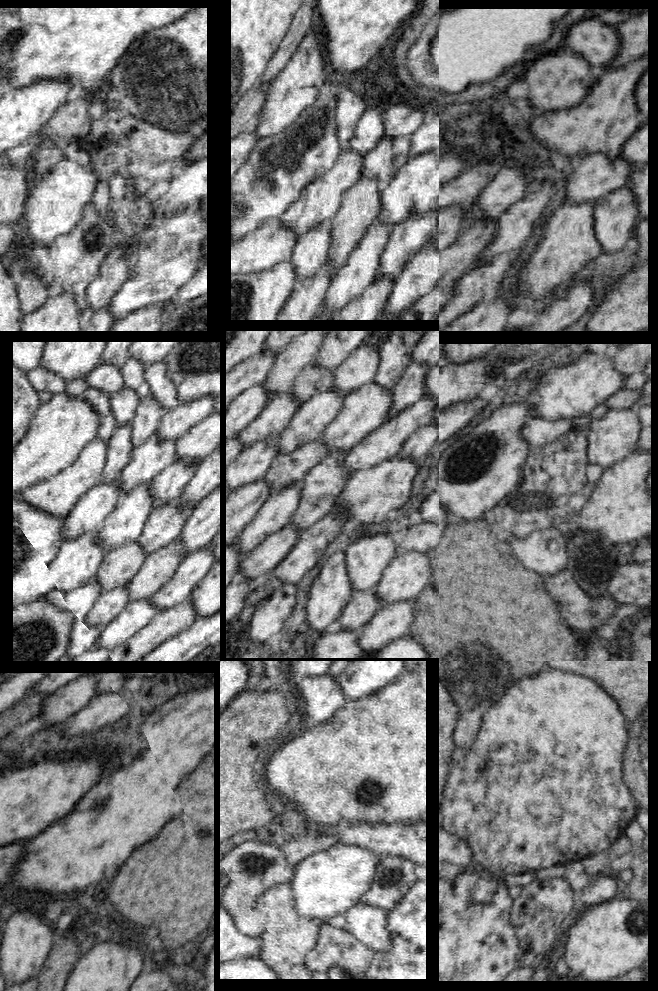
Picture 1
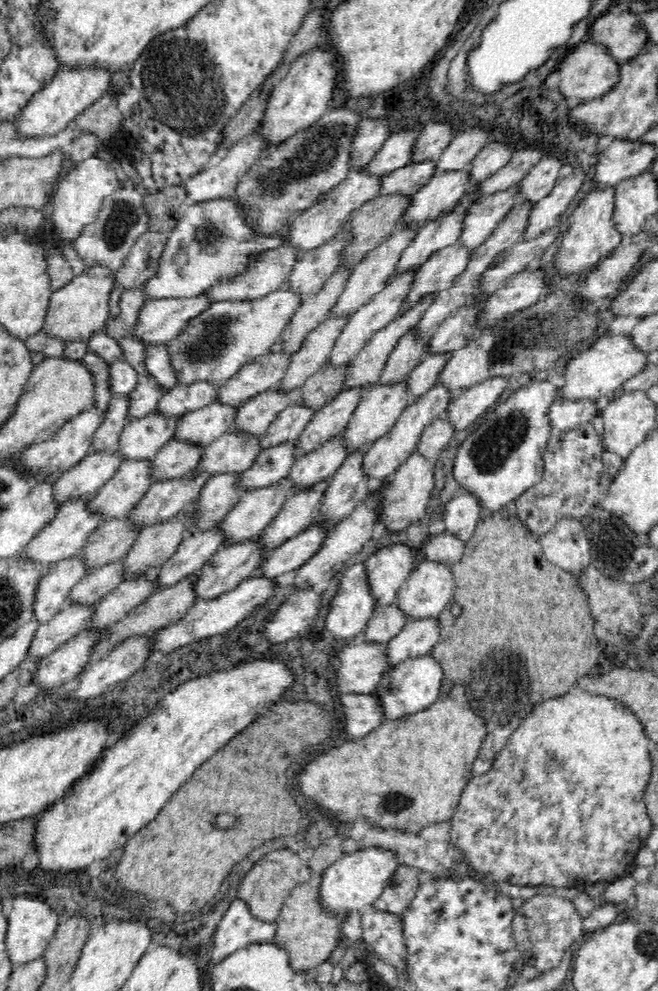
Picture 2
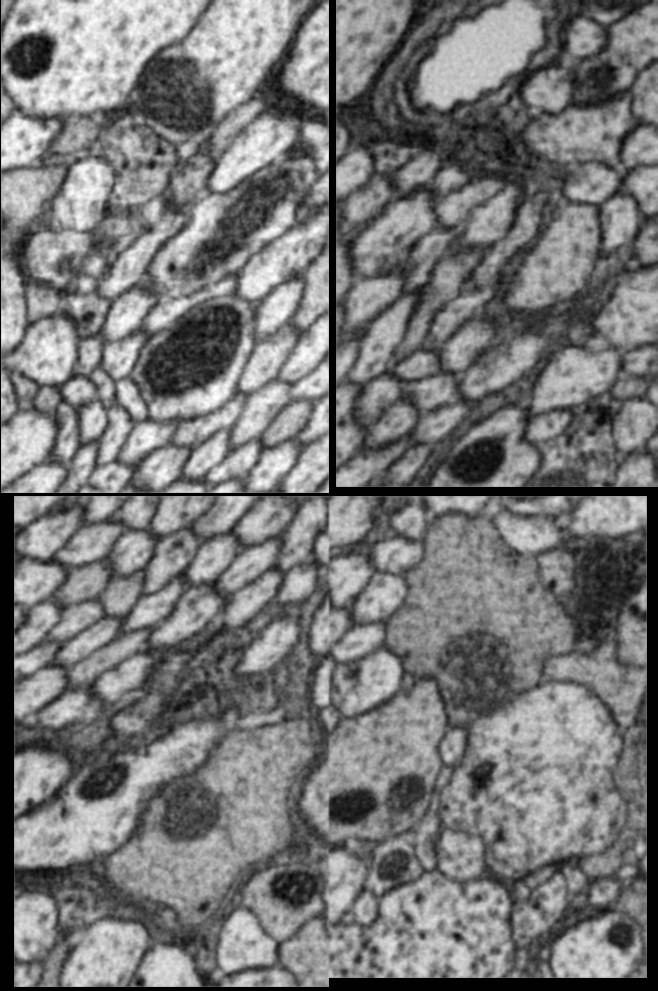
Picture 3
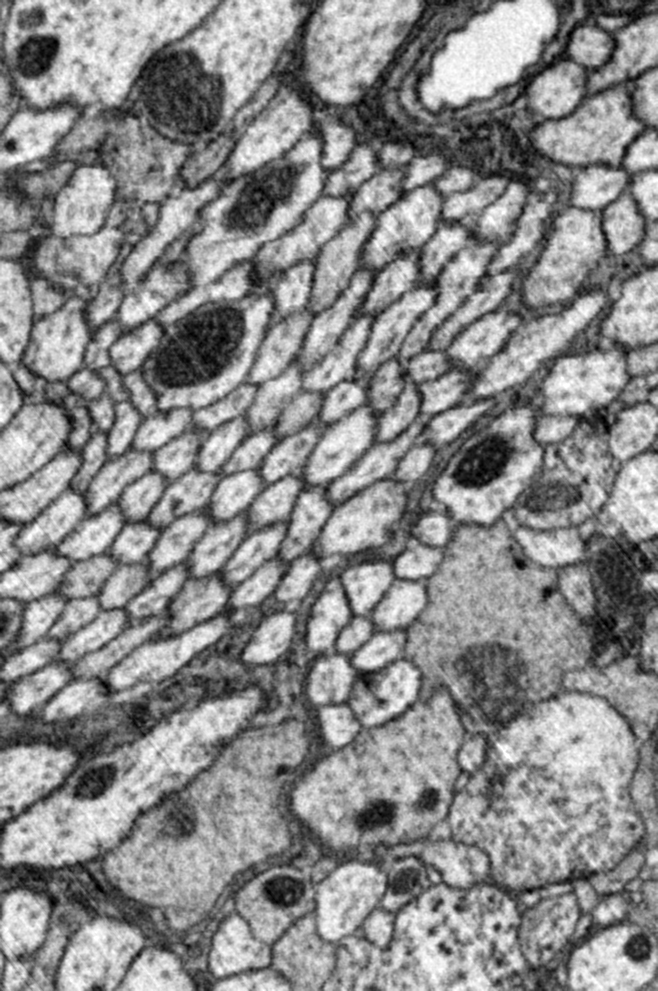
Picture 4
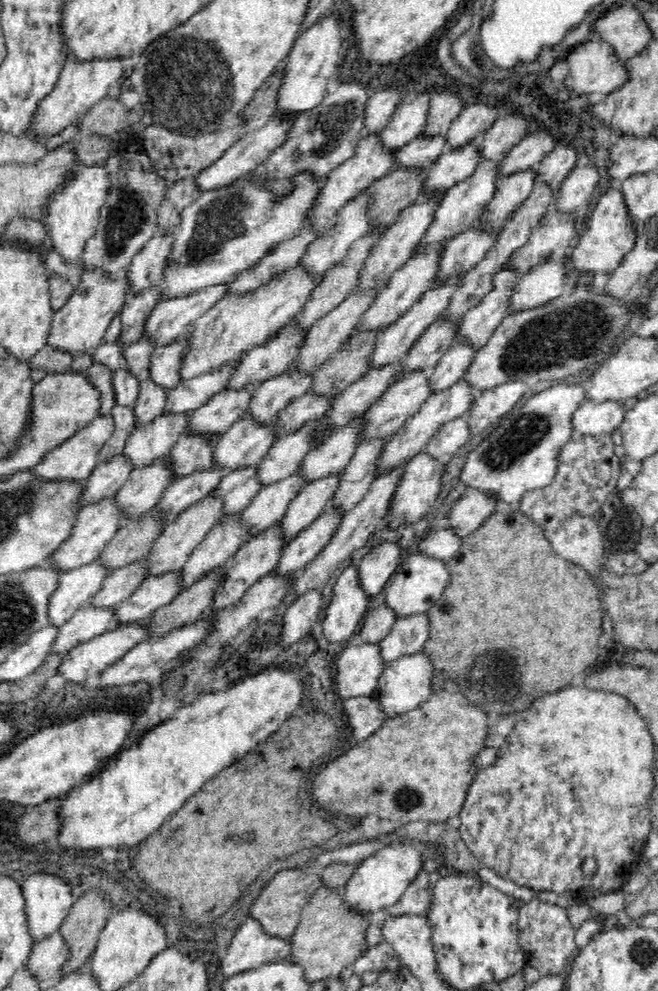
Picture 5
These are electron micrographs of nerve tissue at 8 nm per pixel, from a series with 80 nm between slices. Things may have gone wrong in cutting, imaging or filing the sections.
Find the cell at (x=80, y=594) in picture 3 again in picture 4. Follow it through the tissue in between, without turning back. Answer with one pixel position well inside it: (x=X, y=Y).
(x=87, y=577)

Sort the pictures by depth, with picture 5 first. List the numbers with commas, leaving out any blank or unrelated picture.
5, 2, 1, 4, 3

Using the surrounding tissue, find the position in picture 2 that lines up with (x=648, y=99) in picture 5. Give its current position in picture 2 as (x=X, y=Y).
(x=652, y=97)

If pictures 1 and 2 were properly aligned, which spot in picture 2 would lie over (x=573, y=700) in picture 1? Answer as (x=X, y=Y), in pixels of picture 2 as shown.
(x=593, y=723)

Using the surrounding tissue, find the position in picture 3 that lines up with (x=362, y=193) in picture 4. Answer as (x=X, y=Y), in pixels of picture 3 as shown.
(x=369, y=184)

